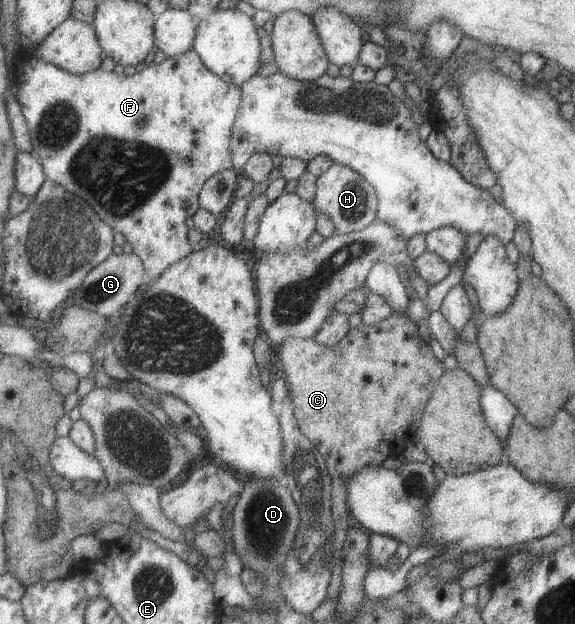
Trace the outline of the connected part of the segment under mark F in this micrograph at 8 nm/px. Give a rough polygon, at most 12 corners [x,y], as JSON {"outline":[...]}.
{"outline":[[195,50],[126,76],[33,54],[17,100],[49,179],[144,260],[235,168],[243,101]]}

